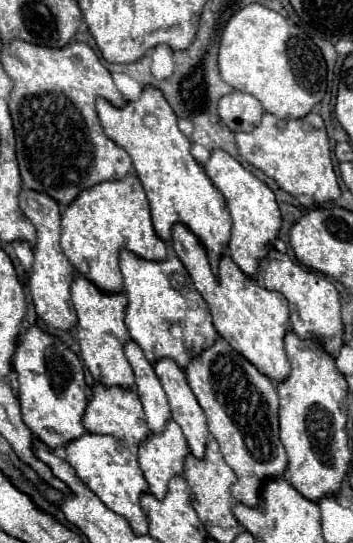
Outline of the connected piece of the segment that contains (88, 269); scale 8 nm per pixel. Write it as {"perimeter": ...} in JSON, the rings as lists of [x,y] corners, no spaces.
{"perimeter":[[[131,173],[119,181],[103,181],[83,189],[61,213],[61,249],[73,267],[107,293],[121,291],[119,251],[129,249],[151,261],[167,257],[167,243],[157,235],[141,179]]]}

